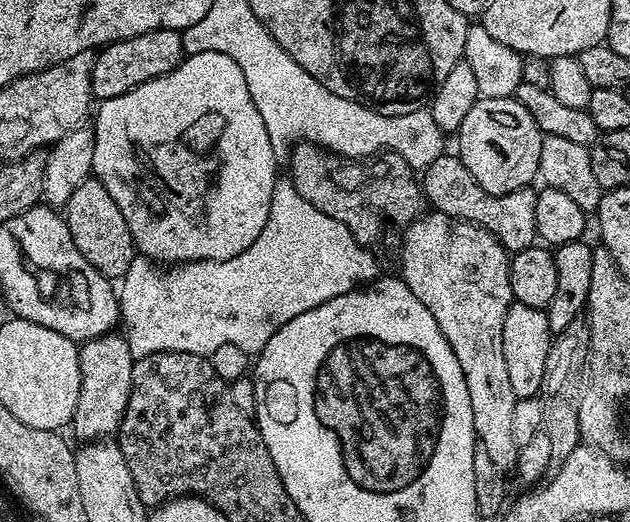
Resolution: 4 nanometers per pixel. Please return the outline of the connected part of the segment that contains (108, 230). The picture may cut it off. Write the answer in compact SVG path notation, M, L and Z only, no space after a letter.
M89 178L73 191L65 208L65 218L80 259L89 261L112 281L121 279L134 261L137 248L129 225L125 225L125 217L121 217L121 209L117 209L117 201L113 201L109 189L105 189L100 179Z

